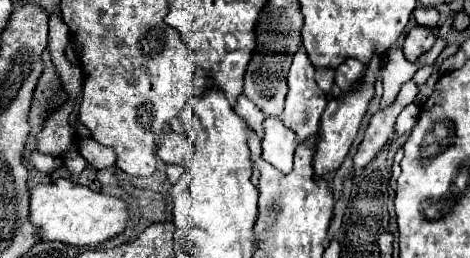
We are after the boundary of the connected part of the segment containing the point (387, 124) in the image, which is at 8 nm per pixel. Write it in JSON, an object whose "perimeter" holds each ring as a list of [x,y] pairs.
{"perimeter":[[[400,99],[400,101],[398,101],[398,107],[396,107],[396,103],[394,103],[390,109],[378,111],[378,113],[372,117],[372,121],[370,121],[370,125],[368,125],[368,129],[366,129],[364,141],[360,143],[358,153],[354,155],[354,171],[364,169],[364,167],[376,157],[376,153],[382,149],[382,145],[390,139],[394,121],[396,121],[398,113],[400,113],[406,105],[408,105],[408,101],[406,101],[406,99]]]}

